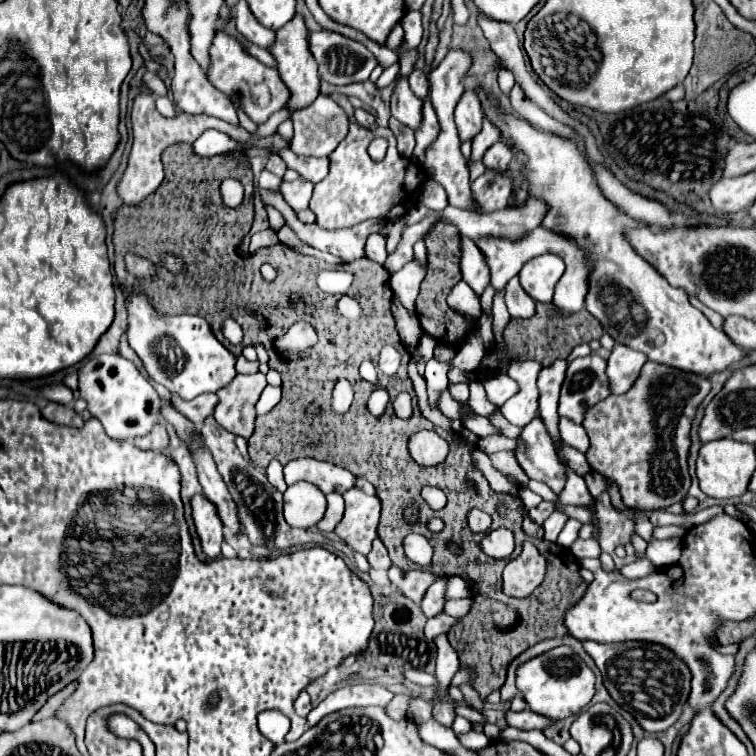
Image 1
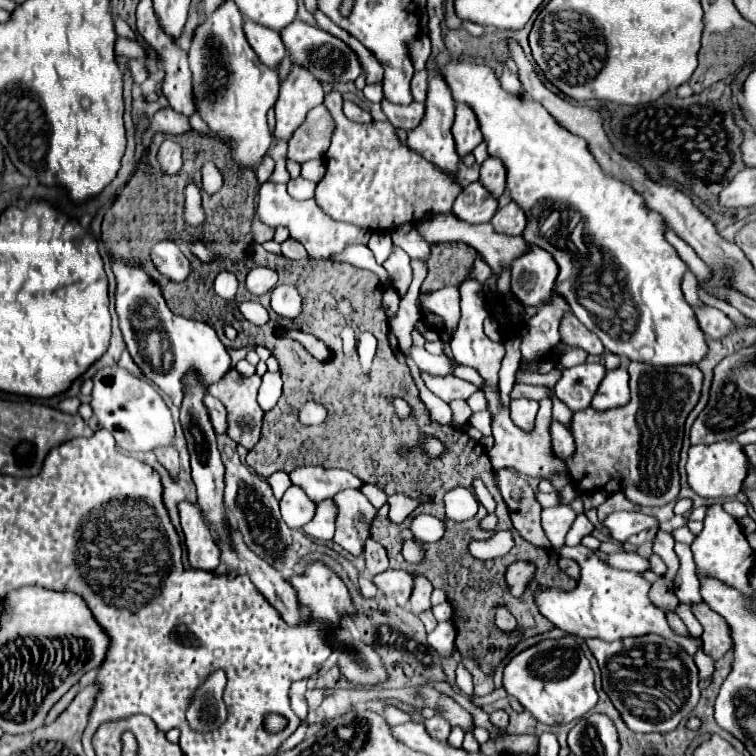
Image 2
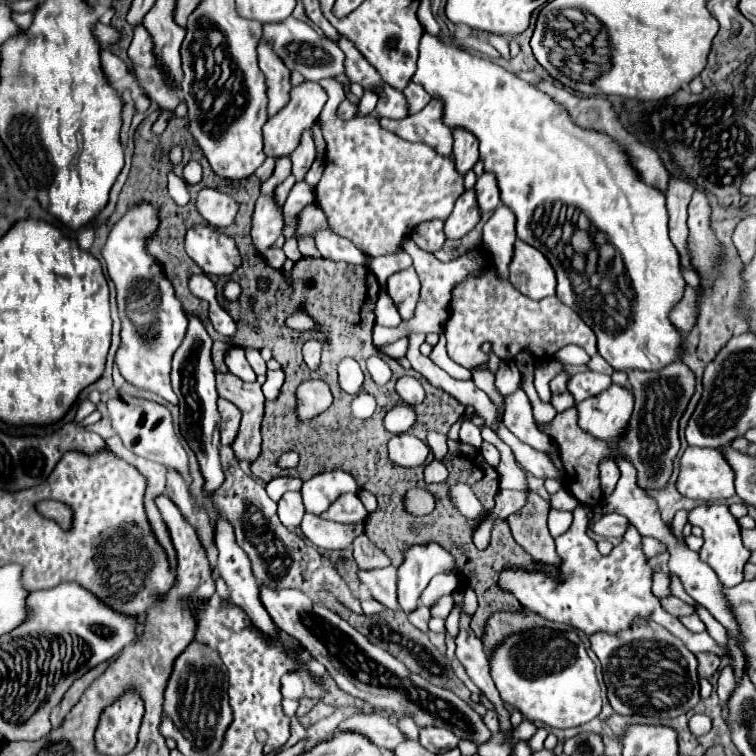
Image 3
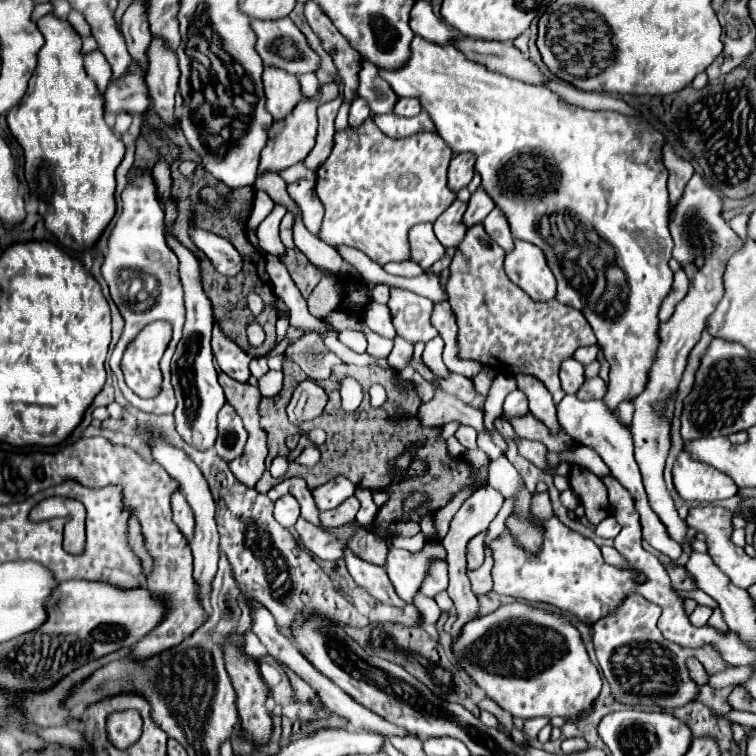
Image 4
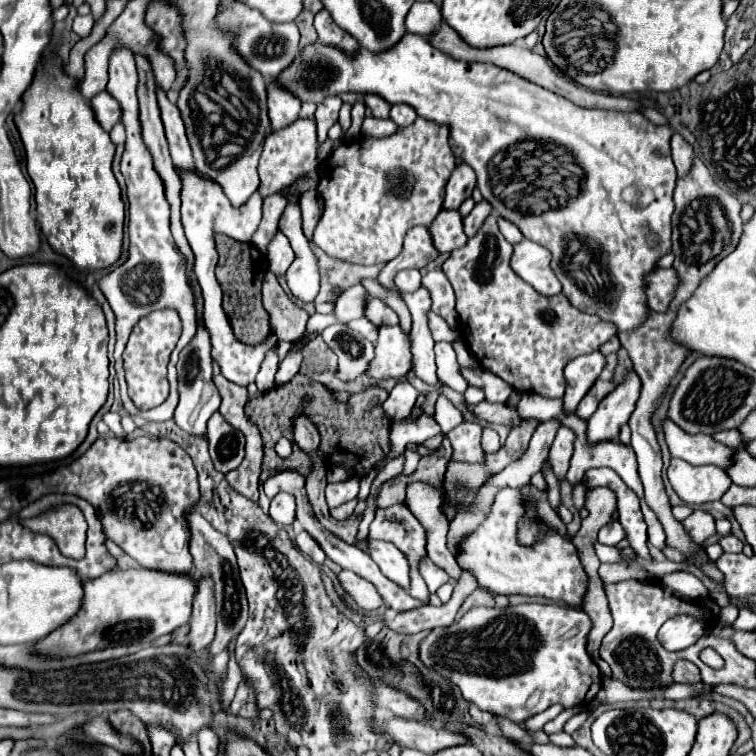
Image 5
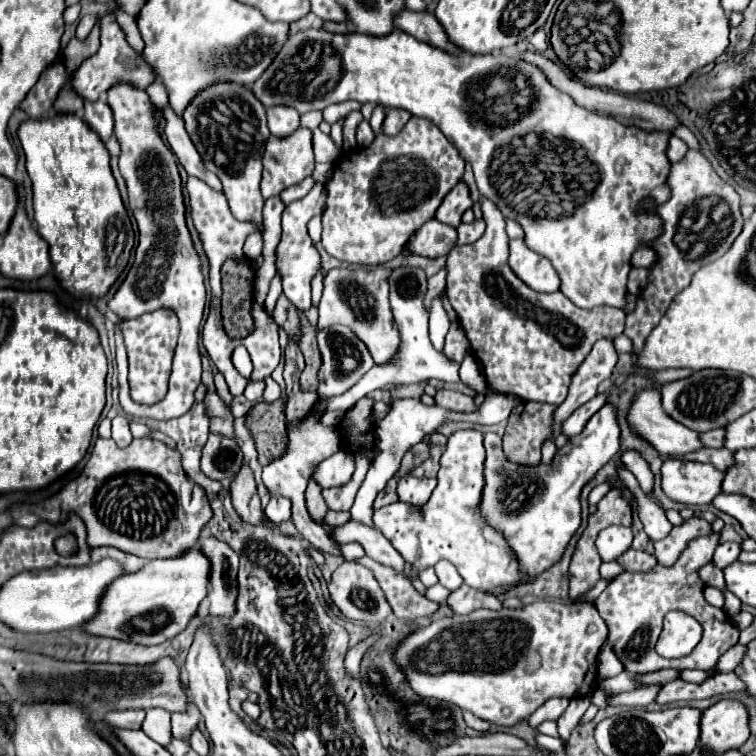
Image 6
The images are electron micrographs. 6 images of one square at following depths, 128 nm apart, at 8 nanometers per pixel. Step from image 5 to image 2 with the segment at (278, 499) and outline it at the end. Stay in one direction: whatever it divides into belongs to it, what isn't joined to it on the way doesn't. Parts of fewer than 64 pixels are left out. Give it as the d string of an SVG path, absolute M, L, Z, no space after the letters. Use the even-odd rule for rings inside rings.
M290 486L282 500L280 500L280 514L282 514L282 520L290 526L290 528L302 528L306 522L312 520L314 516L314 502L308 500L308 496L304 494L302 488L298 486Z

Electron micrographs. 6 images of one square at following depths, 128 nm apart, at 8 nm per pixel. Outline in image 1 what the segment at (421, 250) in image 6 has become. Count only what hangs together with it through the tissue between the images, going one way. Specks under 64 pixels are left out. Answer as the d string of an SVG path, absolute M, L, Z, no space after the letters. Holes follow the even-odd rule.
M486 170L480 178L472 182L472 198L476 202L476 212L480 214L506 208L510 194L512 180L492 170Z

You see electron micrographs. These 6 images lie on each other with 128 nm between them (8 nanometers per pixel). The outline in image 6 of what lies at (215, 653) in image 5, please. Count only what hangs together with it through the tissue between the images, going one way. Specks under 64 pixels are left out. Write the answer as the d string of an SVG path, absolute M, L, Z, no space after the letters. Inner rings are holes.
M204 538L200 542L202 552L212 562L210 574L210 612L212 616L234 616L236 614L236 572L238 556L224 542L216 538Z

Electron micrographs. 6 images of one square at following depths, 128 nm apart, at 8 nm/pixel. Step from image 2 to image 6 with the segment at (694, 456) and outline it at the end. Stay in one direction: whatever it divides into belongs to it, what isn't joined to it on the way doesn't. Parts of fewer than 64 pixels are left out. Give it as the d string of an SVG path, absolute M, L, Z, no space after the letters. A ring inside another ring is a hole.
M666 460L660 472L664 494L670 500L686 506L710 504L712 498L722 490L724 472L712 464Z

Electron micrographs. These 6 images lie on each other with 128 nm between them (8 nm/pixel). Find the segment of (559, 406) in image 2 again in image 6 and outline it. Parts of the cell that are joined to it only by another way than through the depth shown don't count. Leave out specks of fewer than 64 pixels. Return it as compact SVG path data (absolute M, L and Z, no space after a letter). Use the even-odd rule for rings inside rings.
M480 198L480 208L486 222L486 232L474 244L452 248L448 254L448 302L458 314L458 322L464 328L472 354L480 360L486 384L492 386L498 394L512 394L520 400L536 400L548 404L562 404L572 376L576 368L584 362L588 352L592 350L594 342L600 338L616 338L624 332L624 318L626 314L620 308L592 308L582 310L576 308L562 292L554 294L540 294L528 288L508 266L508 236L504 232L504 216L496 208L492 200Z

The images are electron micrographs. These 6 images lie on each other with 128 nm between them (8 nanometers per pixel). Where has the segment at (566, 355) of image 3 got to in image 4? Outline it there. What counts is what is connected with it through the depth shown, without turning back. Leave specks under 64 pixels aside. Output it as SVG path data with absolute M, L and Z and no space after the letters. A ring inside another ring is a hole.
M592 344L592 346L586 346L586 348L580 348L580 350L576 350L574 358L576 358L576 360L580 358L580 362L584 362L584 364L590 364L592 360L596 360L598 352L600 352L600 346L598 346L598 344Z

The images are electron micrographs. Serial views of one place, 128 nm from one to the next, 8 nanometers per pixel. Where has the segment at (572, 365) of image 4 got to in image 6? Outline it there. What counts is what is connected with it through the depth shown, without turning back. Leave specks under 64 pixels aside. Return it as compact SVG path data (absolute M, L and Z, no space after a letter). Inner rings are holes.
M602 338L594 344L592 352L588 354L588 358L582 362L582 366L578 368L578 372L572 378L570 384L570 392L568 398L558 406L556 410L556 422L554 422L554 434L550 440L556 440L556 436L560 434L560 426L562 422L582 404L586 404L588 400L592 400L596 396L596 388L602 380L610 378L614 366L616 366L618 354L614 348L612 338Z

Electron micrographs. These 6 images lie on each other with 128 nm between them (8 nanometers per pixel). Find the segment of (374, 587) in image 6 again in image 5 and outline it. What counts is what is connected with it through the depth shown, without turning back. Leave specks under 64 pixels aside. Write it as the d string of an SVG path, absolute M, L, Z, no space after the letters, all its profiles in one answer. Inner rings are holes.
M342 570L338 574L338 580L340 580L344 592L356 602L358 608L374 612L374 610L378 610L378 608L384 606L384 600L378 594L378 590L368 580L360 578L358 574L354 574L350 570Z

